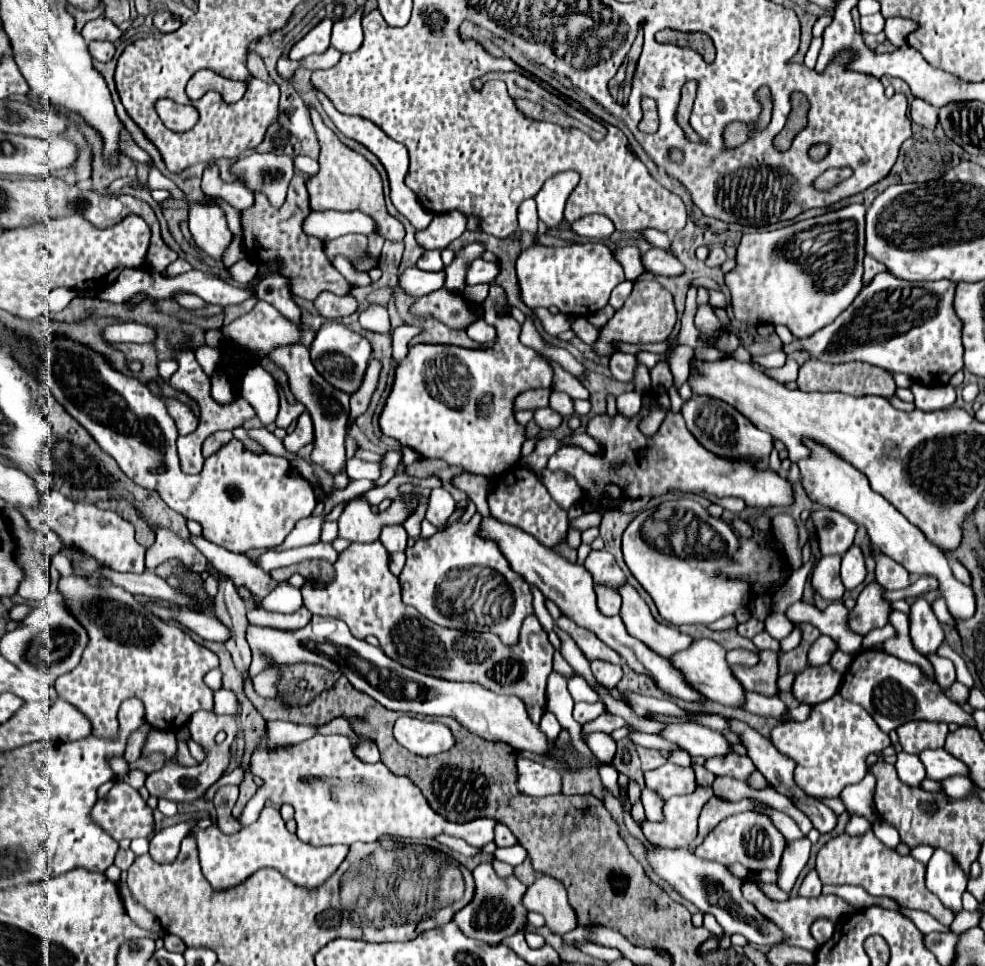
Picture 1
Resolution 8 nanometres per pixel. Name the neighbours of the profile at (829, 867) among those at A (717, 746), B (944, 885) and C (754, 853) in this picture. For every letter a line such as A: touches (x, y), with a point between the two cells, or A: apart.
A: apart
B: touches (935, 894)
C: apart

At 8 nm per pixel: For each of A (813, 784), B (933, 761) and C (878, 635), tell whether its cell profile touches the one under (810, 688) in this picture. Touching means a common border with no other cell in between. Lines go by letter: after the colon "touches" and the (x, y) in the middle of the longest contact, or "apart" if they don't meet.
A: touches (825, 700)
B: apart
C: apart

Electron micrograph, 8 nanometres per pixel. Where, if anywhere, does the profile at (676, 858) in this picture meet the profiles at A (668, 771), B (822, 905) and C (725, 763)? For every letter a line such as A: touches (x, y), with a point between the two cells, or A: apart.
A: apart
B: touches (766, 918)
C: apart

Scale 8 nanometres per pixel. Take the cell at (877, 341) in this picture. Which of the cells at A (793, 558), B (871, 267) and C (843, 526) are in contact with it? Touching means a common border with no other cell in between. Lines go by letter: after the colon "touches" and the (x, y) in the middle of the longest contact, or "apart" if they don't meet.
A: apart
B: touches (872, 276)
C: apart

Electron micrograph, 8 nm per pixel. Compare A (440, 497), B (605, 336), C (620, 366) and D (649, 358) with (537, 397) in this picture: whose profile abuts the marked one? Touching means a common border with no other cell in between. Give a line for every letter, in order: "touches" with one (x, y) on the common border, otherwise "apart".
A: apart
B: apart
C: apart
D: apart

